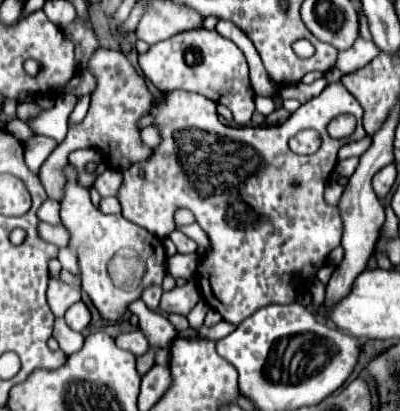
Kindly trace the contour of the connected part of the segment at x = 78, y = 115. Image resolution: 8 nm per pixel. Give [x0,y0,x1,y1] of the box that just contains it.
[69,95,90,121]

